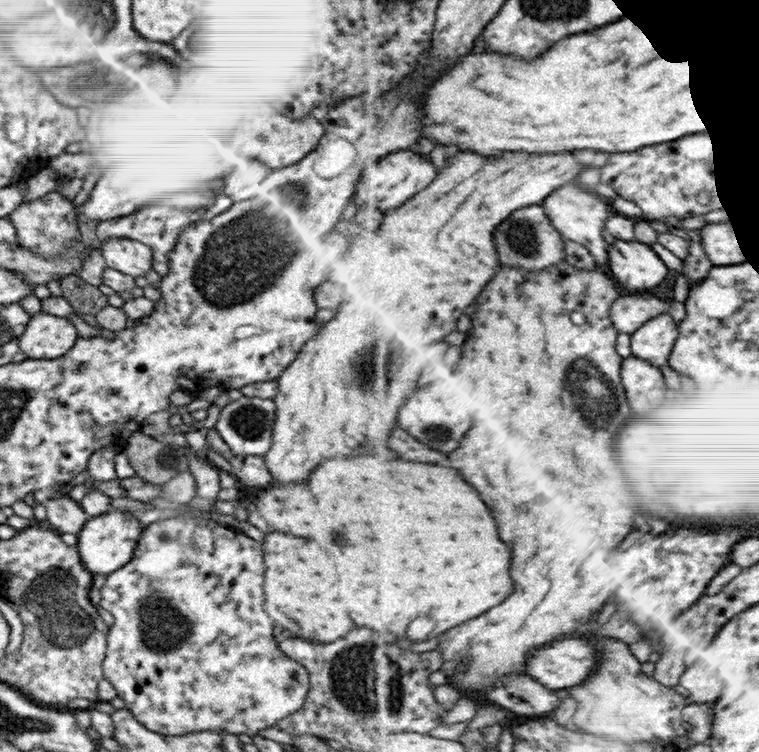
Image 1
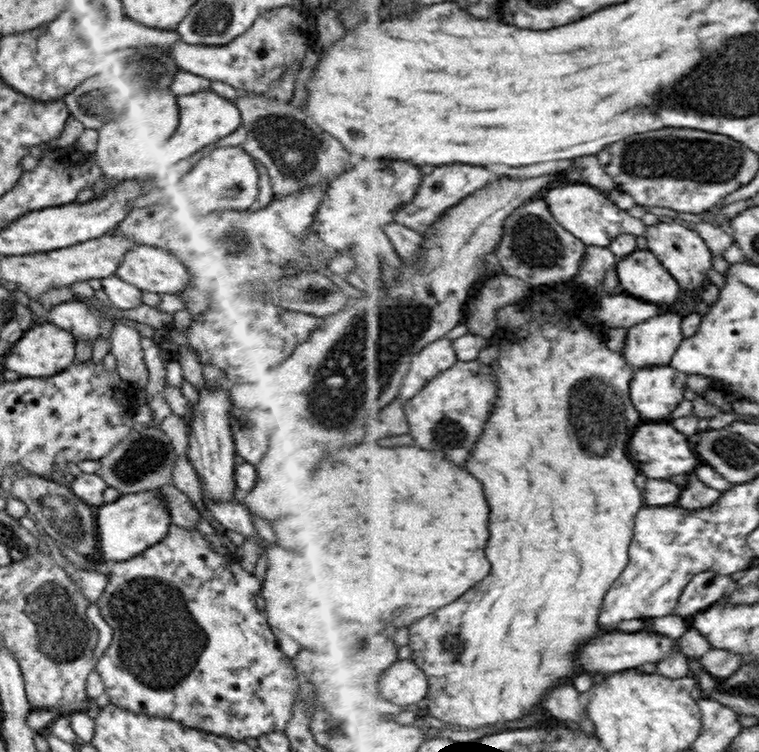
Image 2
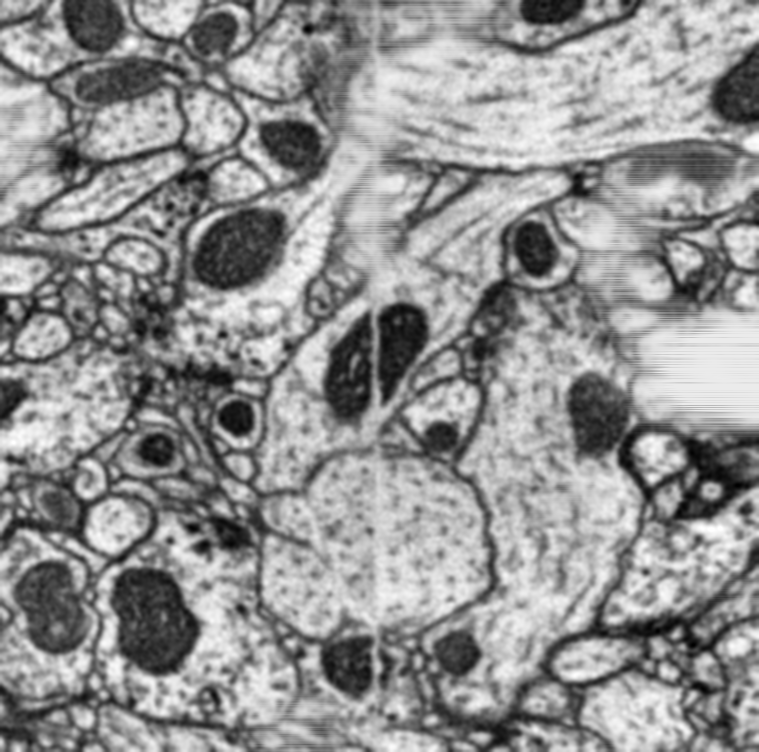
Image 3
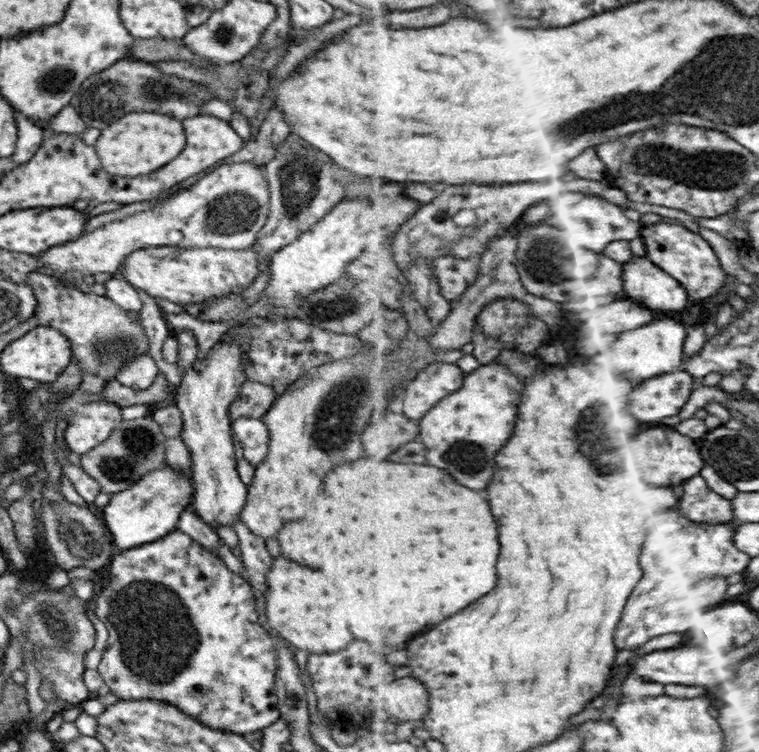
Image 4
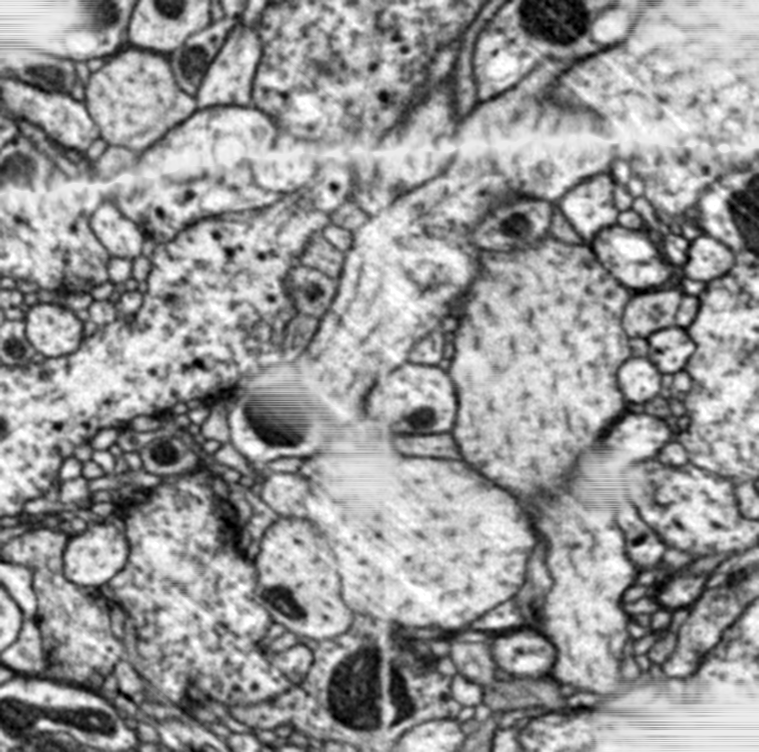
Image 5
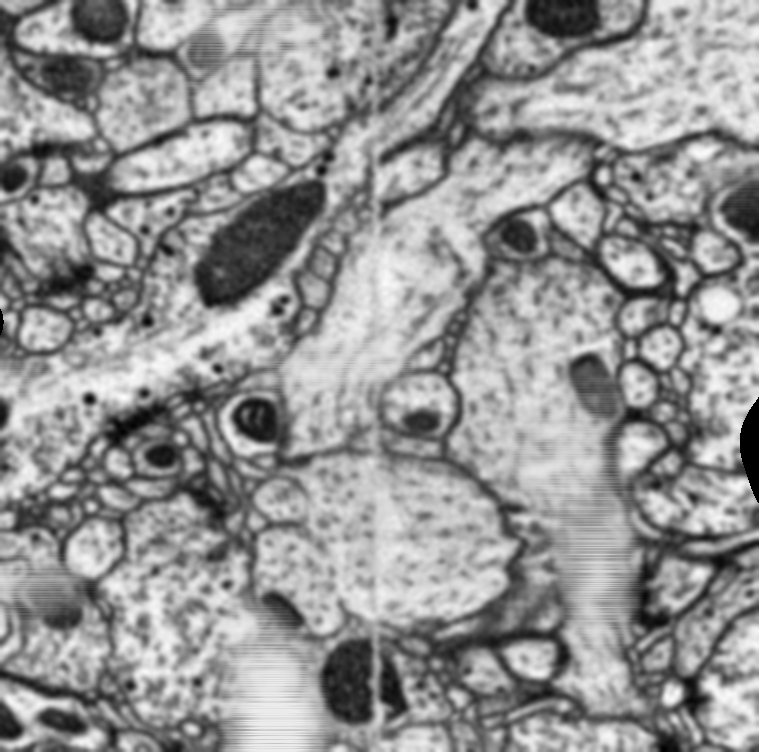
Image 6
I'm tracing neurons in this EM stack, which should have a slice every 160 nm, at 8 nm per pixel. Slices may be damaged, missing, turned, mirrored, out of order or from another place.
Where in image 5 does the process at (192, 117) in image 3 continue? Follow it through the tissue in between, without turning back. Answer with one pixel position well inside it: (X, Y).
(228, 79)

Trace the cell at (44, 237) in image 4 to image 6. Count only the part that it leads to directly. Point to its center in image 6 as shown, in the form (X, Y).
(216, 146)

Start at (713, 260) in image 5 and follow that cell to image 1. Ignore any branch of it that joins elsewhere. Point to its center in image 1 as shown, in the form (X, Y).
(727, 245)

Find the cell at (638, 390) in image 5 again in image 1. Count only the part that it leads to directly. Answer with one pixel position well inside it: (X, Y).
(645, 384)

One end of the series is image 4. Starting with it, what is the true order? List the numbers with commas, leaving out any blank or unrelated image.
4, 2, 3, 1, 6, 5

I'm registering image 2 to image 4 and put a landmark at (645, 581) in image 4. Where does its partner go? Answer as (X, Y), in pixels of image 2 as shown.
(639, 566)

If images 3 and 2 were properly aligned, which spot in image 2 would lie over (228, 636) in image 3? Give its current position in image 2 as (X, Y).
(232, 645)

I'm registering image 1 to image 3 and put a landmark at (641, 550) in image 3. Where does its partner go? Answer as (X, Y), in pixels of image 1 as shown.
(635, 545)

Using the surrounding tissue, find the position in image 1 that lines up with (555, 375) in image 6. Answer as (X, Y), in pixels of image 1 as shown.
(550, 370)

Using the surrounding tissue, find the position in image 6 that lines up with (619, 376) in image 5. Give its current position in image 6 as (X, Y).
(610, 377)

